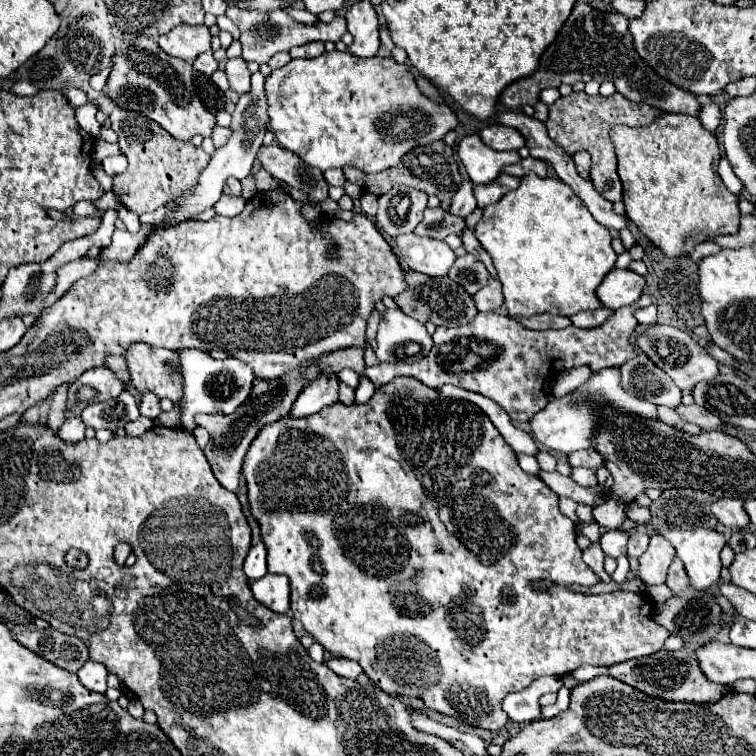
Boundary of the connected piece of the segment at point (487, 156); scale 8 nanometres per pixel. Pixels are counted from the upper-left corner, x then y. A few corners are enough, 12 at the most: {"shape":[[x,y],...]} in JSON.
{"shape":[[478,134],[458,156],[474,184],[490,184],[518,152],[496,152]]}

